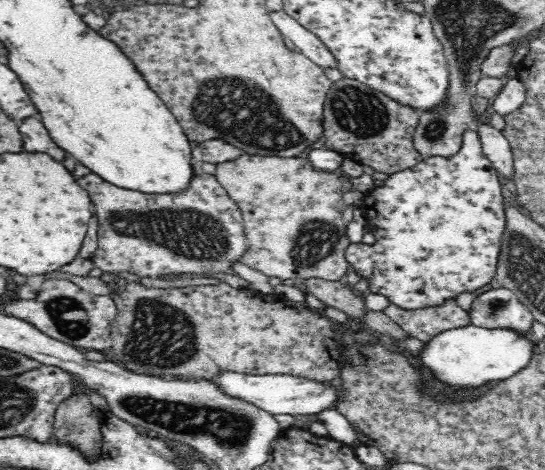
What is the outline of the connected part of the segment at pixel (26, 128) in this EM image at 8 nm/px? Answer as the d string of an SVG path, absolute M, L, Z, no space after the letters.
M25 118L21 124L19 124L19 132L21 132L21 138L23 138L23 150L43 150L47 154L51 154L53 158L59 158L63 160L65 156L65 150L59 148L47 134L45 126L41 124L39 118Z

